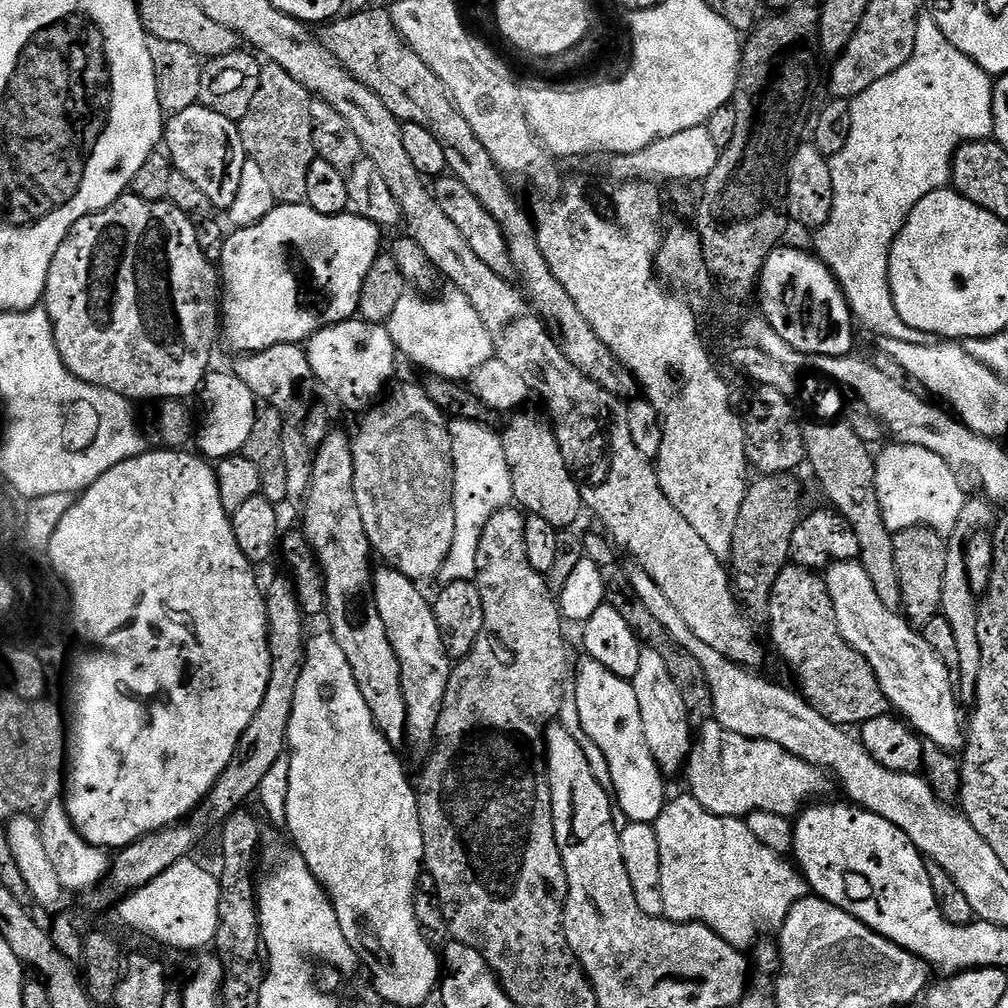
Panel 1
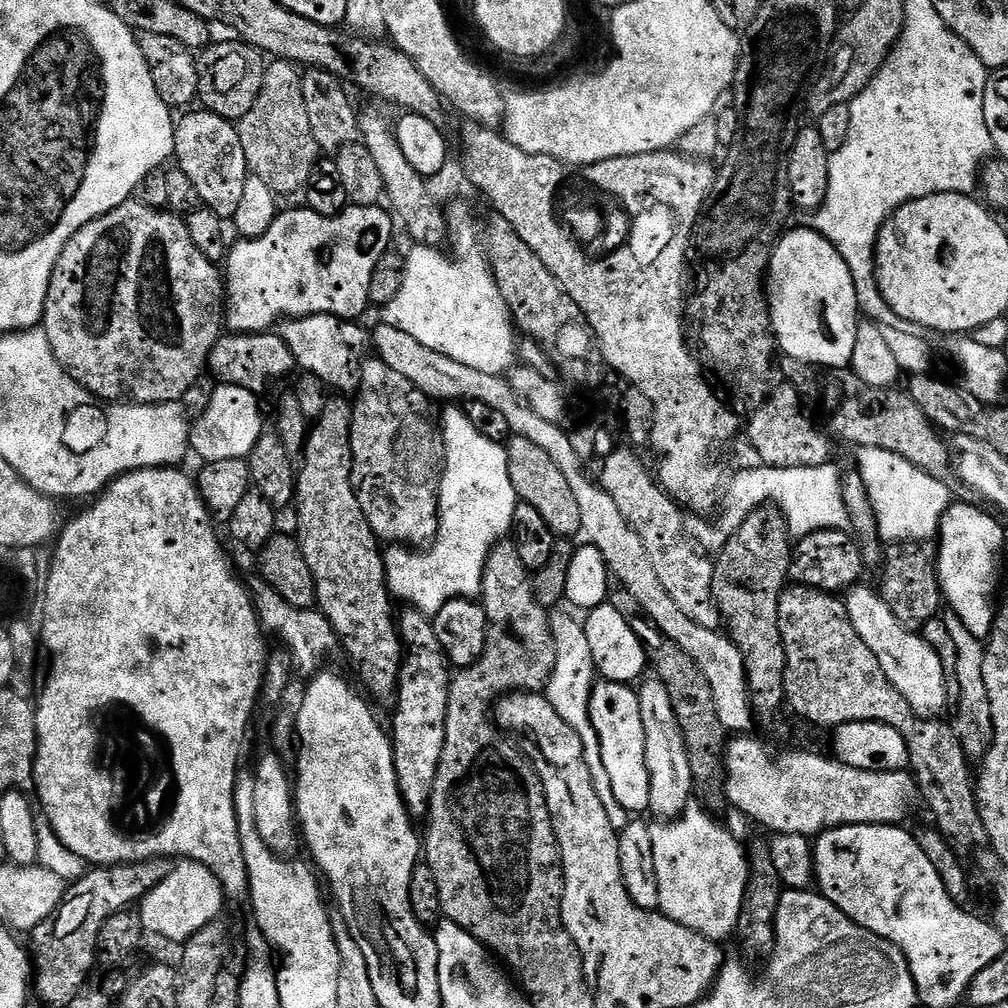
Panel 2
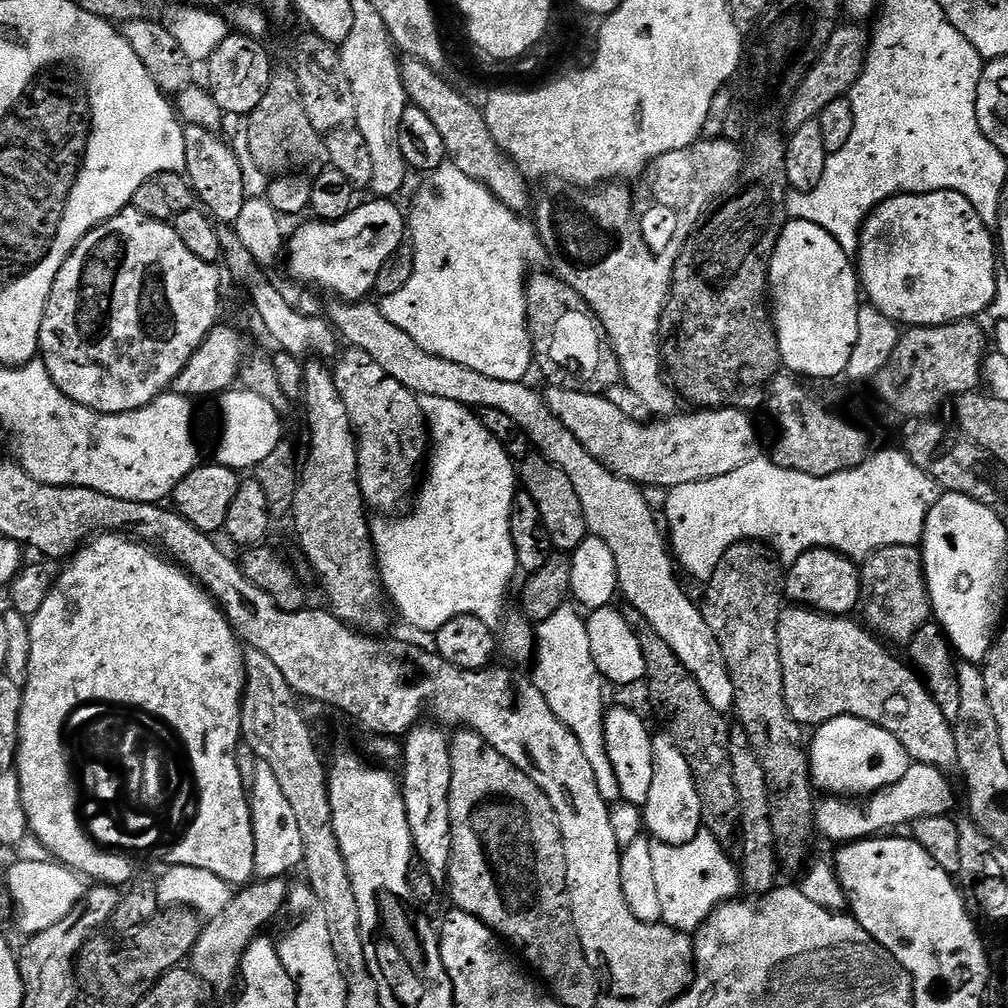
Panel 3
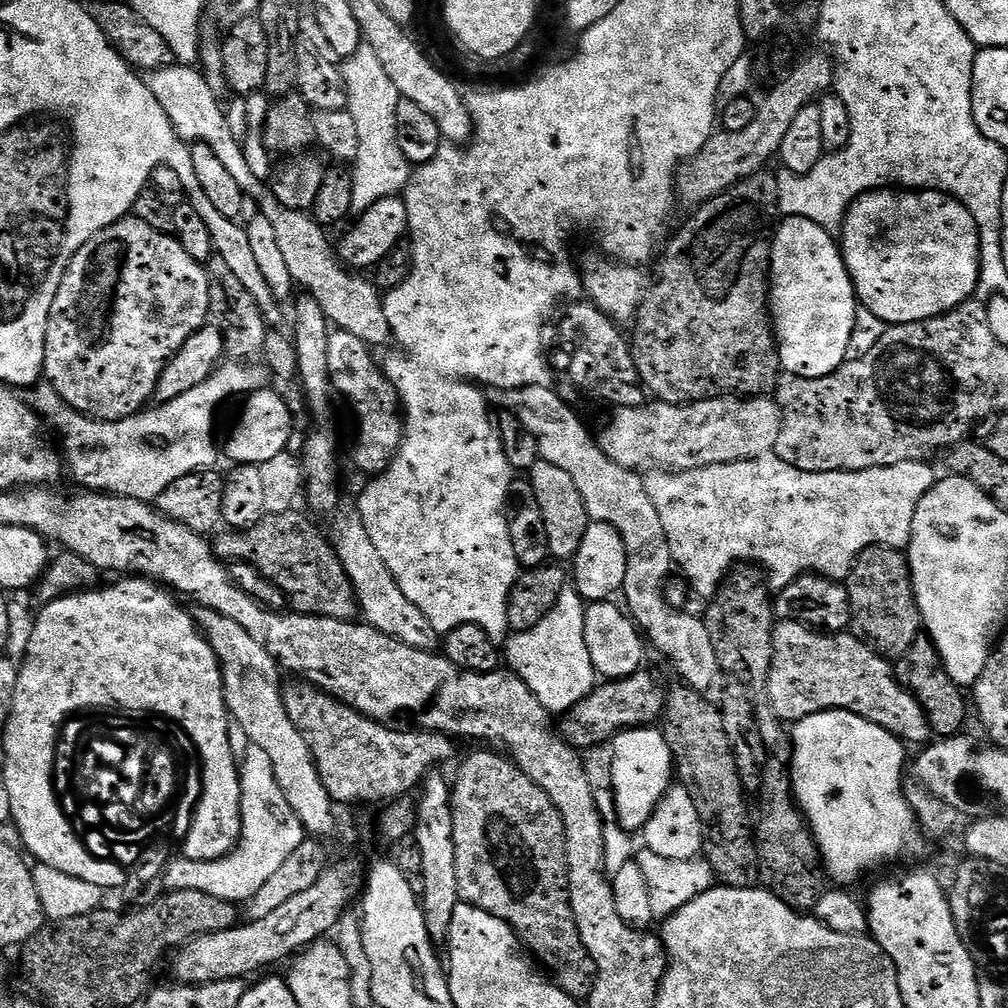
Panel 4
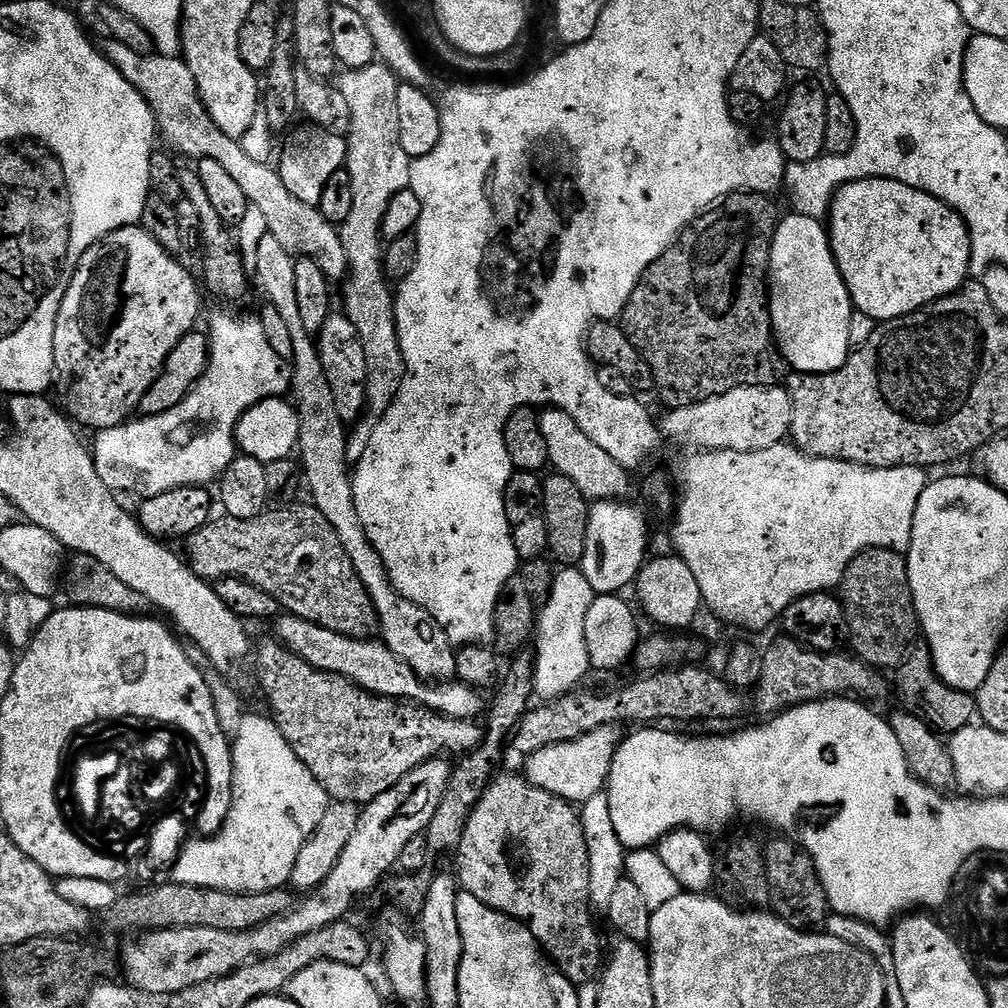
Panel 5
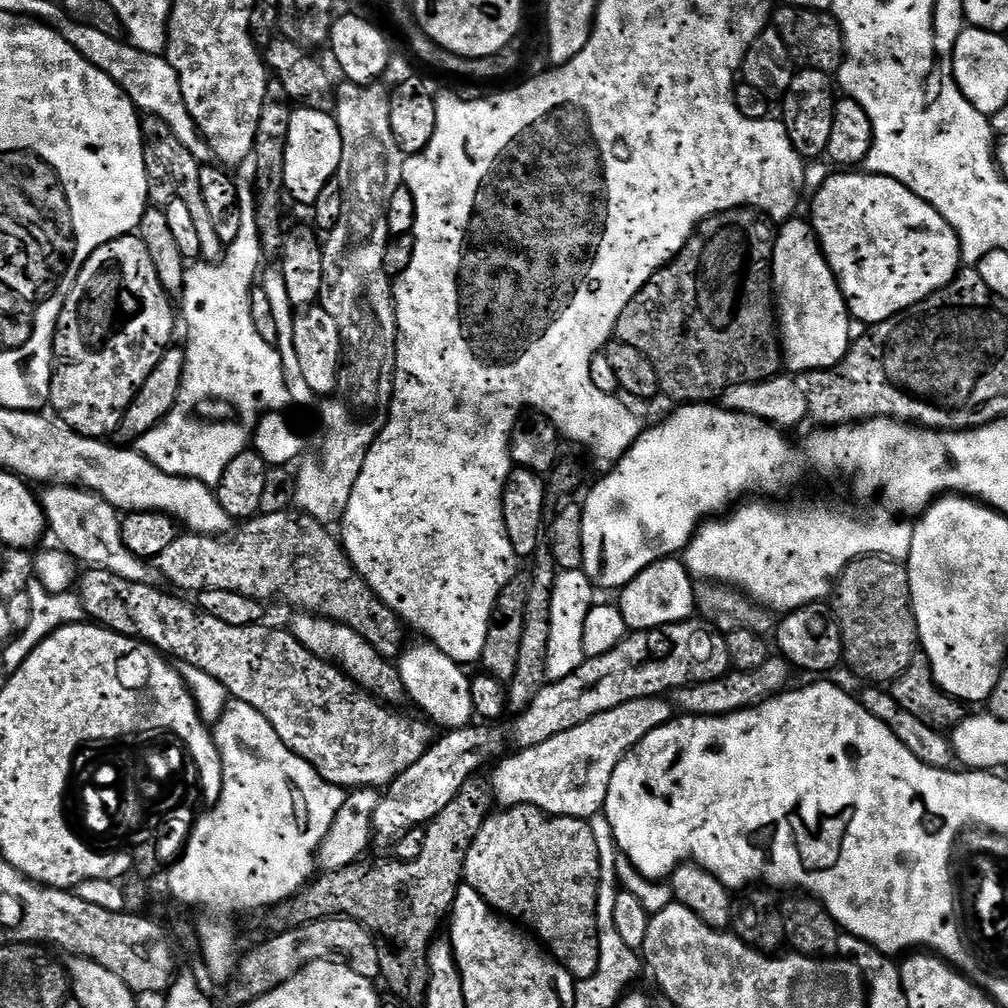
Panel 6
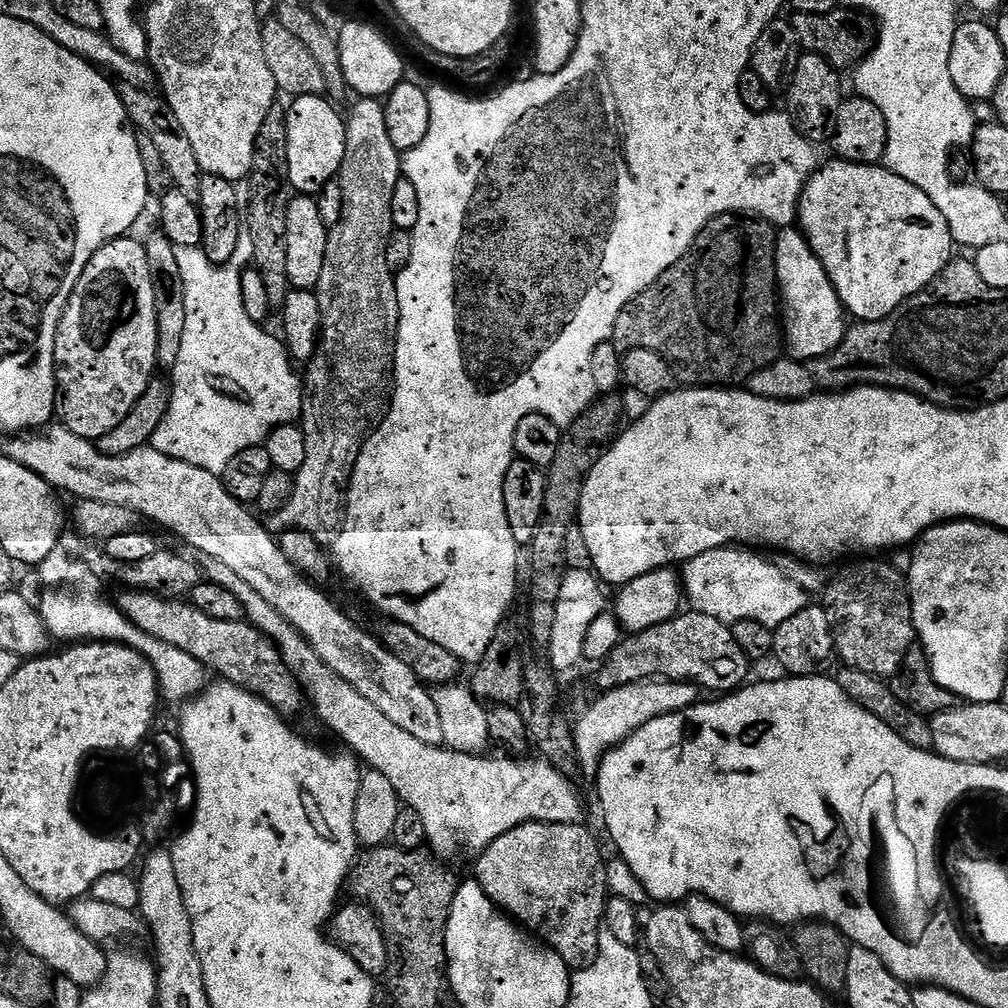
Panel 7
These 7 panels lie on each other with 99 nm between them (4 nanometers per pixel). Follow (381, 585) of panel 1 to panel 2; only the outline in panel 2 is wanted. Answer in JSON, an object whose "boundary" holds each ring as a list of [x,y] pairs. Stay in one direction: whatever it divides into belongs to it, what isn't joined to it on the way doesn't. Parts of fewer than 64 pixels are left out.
{"boundary":[[[405,607],[404,613],[398,616],[398,631],[406,649],[400,666],[400,687],[396,690],[394,711],[396,717],[390,724],[390,739],[394,754],[394,770],[400,797],[408,807],[408,814],[413,818],[427,817],[430,800],[434,794],[434,782],[438,778],[438,762],[442,762],[442,750],[446,746],[446,710],[448,709],[448,686],[452,683],[453,673],[450,671],[448,657],[444,655],[438,642],[438,634],[434,634],[431,619],[415,608]]]}

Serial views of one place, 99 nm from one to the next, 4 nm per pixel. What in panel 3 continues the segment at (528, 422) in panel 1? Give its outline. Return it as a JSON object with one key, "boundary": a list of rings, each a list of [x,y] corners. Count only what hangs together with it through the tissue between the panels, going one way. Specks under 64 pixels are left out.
{"boundary":[[[529,454],[519,461],[518,484],[523,491],[534,498],[538,510],[542,513],[542,522],[546,522],[546,530],[550,534],[553,549],[560,554],[571,554],[576,547],[590,534],[586,514],[582,514],[582,502],[578,502],[578,494],[574,491],[574,482],[566,478],[566,474],[556,464],[539,454]]]}

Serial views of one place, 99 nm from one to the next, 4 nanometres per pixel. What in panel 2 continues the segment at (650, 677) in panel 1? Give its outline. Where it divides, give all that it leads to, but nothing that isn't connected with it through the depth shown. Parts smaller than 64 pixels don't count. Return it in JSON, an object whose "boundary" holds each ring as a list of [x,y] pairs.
{"boundary":[[[644,678],[639,681],[638,706],[642,710],[642,730],[646,730],[646,766],[650,770],[650,809],[660,818],[681,816],[693,803],[694,785],[690,774],[690,758],[686,754],[686,738],[682,726],[678,726],[678,714],[674,714],[674,702],[670,690],[661,680]]]}

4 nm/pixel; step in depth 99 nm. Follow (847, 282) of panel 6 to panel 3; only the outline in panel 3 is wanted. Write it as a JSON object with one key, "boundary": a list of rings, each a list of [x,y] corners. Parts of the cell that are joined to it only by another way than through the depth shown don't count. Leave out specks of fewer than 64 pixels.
{"boundary":[[[923,192],[917,196],[901,194],[891,196],[889,200],[884,200],[876,208],[868,213],[868,218],[860,229],[860,251],[858,253],[858,279],[867,303],[876,307],[879,311],[896,322],[900,326],[911,326],[914,328],[933,328],[939,324],[953,324],[955,320],[966,320],[979,317],[987,313],[992,299],[996,293],[996,260],[998,261],[998,244],[994,239],[993,229],[988,228],[978,218],[978,210],[970,206],[970,202],[961,192]]]}

